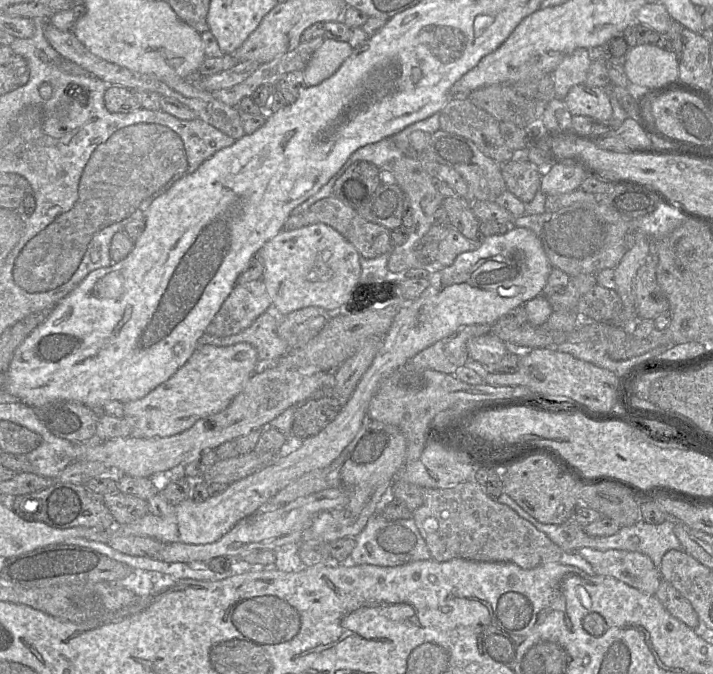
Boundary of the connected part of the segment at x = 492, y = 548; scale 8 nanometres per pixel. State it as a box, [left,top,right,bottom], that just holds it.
[412,480,563,569]

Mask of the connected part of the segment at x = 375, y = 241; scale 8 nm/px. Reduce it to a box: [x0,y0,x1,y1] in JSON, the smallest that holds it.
[282,196,393,259]

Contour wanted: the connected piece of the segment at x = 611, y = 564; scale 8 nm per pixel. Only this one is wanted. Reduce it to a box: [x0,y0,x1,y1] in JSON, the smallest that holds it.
[576,548,661,595]

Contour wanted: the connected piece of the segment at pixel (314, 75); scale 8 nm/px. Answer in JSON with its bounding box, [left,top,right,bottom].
[303,39,352,87]

